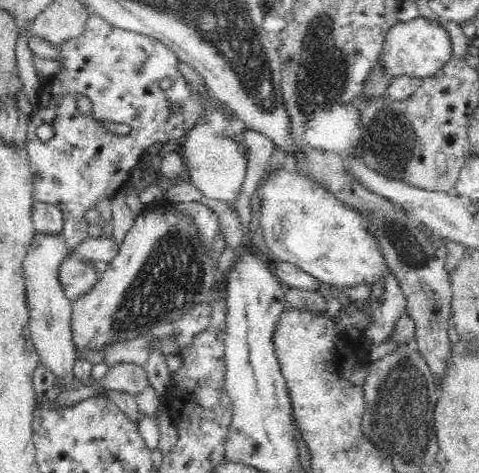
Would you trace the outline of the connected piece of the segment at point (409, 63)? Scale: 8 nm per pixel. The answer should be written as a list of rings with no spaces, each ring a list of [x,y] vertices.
[[[419,16],[411,21],[396,23],[387,30],[378,61],[394,78],[399,75],[411,75],[423,80],[435,75],[451,58],[452,43],[443,24]]]

